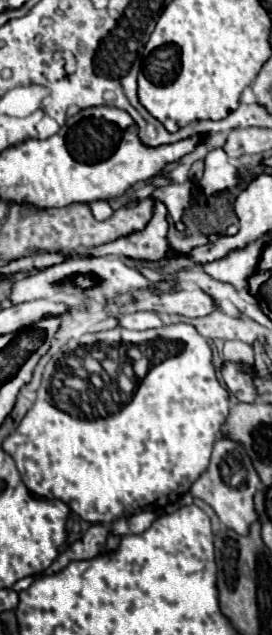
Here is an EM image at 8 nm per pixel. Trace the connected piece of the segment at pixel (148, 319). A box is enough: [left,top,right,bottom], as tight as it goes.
[120,311,162,331]

